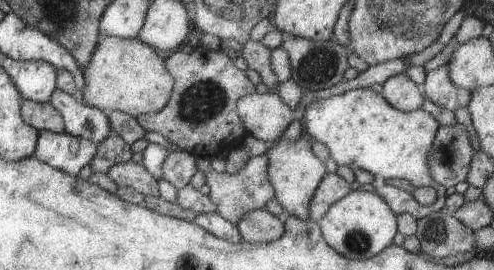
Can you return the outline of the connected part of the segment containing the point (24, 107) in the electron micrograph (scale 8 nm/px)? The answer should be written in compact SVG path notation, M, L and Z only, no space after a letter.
M22 100L20 114L23 121L37 131L49 130L63 132L64 123L58 111L49 103L39 103L33 100Z

